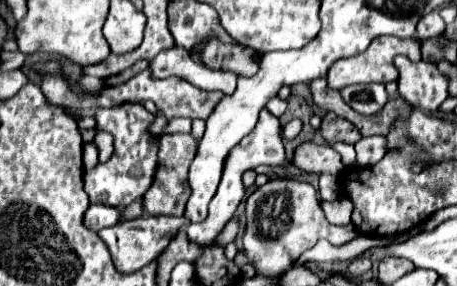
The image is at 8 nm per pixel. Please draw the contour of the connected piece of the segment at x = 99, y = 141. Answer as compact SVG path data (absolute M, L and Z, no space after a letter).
M97 131L97 135L95 135L95 147L97 147L97 151L99 151L99 161L101 163L105 163L105 159L109 159L109 155L111 155L111 145L107 143L107 141L103 141L103 139L113 139L109 133L105 133L105 131Z

